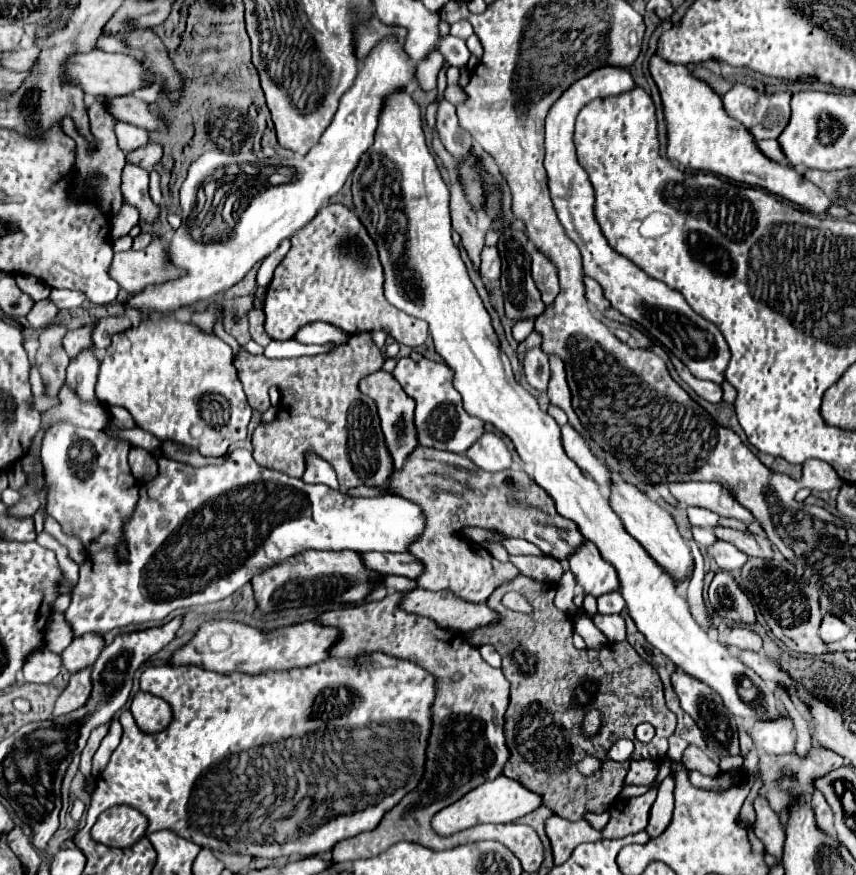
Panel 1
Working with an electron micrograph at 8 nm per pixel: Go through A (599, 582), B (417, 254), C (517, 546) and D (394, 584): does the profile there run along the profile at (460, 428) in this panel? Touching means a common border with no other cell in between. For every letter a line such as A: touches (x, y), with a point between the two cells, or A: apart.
A: apart
B: touches (460, 395)
C: apart
D: apart

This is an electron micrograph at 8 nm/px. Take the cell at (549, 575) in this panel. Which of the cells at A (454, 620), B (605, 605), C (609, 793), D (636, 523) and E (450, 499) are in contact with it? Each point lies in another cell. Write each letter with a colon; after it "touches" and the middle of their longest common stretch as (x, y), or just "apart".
A: apart
B: apart
C: touches (537, 580)
D: apart
E: touches (554, 558)

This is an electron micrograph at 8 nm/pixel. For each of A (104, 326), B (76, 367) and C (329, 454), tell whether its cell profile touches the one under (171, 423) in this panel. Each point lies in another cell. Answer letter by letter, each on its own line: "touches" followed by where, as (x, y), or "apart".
A: touches (113, 337)
B: touches (96, 378)
C: touches (237, 371)

